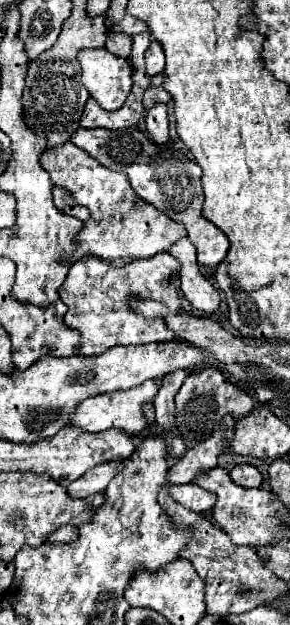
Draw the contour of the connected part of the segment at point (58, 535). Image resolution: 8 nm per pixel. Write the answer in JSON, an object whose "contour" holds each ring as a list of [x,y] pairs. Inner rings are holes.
{"contour":[[[61,525],[47,537],[47,543],[71,543],[75,539],[77,539],[77,525]]]}

